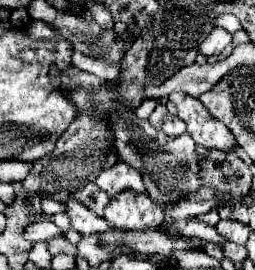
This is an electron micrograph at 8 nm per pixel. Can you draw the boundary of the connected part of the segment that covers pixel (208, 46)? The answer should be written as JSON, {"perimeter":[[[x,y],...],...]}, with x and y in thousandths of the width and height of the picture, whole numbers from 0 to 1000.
{"perimeter":[[[843,104],[843,111],[820,126],[820,141],[812,141],[804,156],[788,156],[780,193],[804,200],[804,207],[867,200],[875,178],[882,178],[890,163],[906,163],[906,148],[914,148],[914,133],[906,133],[890,111],[875,111],[875,104]]]}

